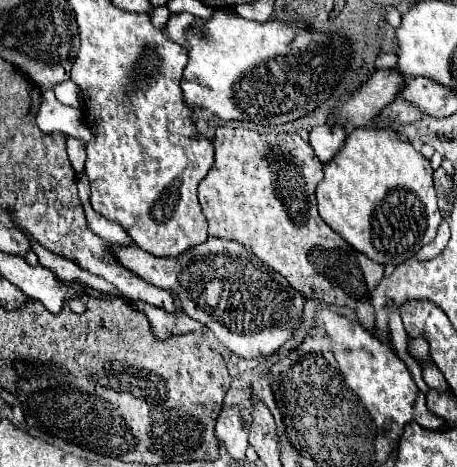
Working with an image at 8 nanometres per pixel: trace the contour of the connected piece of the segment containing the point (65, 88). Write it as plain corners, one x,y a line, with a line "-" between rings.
67,80
67,82
61,82
53,88
57,100
61,104
67,104
67,106
73,106
73,108
81,108
81,100
79,100
79,88
75,82

